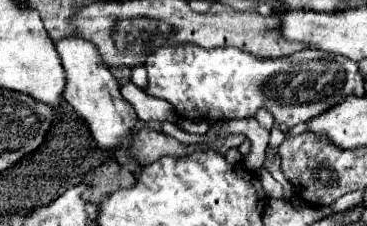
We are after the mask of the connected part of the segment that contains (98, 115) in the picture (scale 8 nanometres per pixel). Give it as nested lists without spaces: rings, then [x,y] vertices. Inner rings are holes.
[[[72,37],[72,39],[62,39],[54,43],[64,73],[66,73],[66,87],[64,87],[64,99],[74,107],[74,111],[78,115],[82,115],[82,119],[86,119],[90,133],[94,135],[96,143],[102,149],[114,149],[120,145],[120,141],[124,137],[128,137],[136,125],[136,115],[134,109],[130,107],[130,103],[126,103],[126,99],[122,99],[120,95],[120,85],[116,81],[116,77],[112,75],[110,67],[106,67],[102,63],[102,57],[98,53],[98,49],[94,47],[94,43],[86,43],[86,39],[80,37]]]

